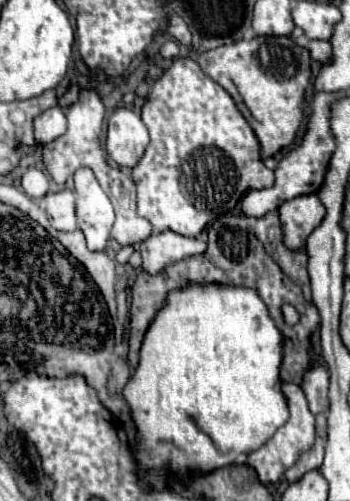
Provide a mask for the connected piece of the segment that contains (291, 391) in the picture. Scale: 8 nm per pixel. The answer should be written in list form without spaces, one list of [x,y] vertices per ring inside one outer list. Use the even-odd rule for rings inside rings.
[[[282,383],[282,393],[288,401],[288,411],[290,411],[288,421],[260,449],[248,453],[248,465],[252,465],[256,469],[258,479],[262,483],[276,483],[284,475],[284,471],[296,463],[300,453],[310,449],[314,443],[314,415],[308,409],[302,387],[294,385],[294,383]]]

